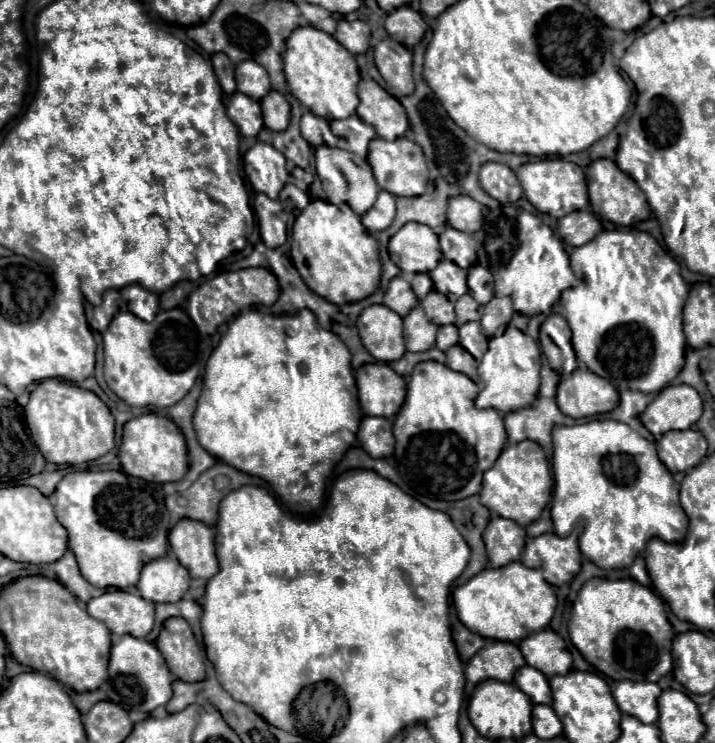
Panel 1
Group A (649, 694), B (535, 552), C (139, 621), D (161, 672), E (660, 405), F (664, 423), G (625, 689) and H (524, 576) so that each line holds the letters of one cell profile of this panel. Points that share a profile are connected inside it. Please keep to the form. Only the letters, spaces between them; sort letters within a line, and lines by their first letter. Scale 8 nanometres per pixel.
A G
B
C
D
E F
H

